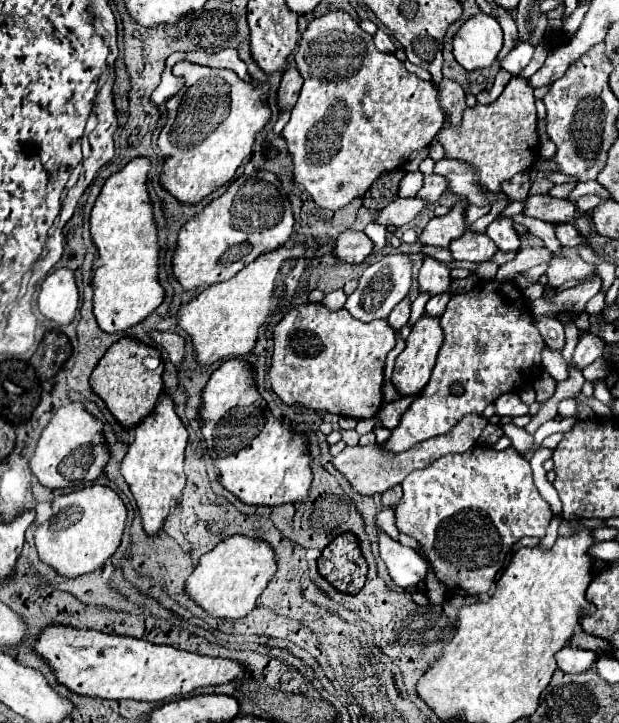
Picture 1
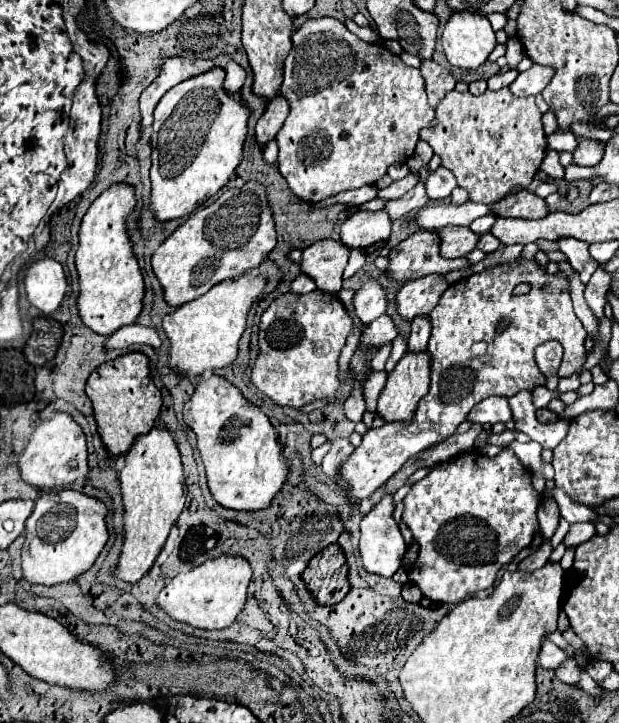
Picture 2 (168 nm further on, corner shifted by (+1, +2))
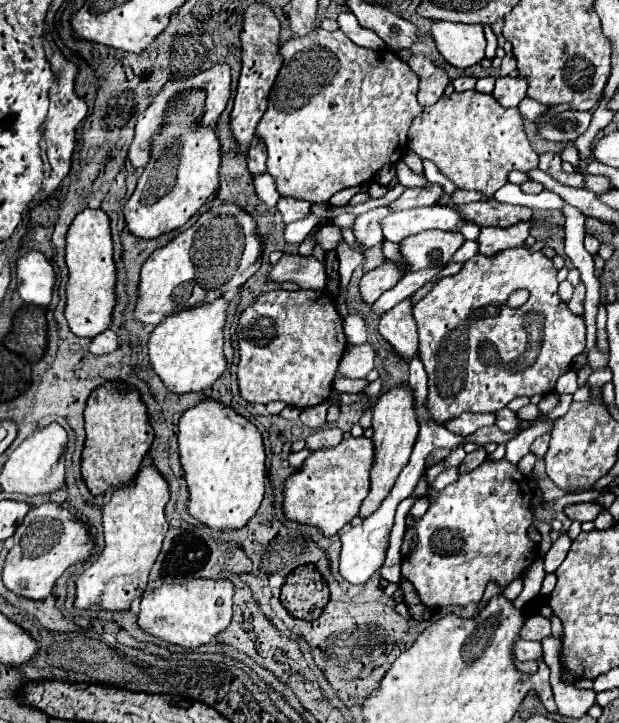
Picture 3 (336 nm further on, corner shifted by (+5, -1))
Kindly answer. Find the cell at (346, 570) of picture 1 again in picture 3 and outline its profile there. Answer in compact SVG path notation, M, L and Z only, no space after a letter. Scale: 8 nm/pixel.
M296 567L296 571L286 577L280 603L284 603L284 609L290 611L292 617L314 621L328 603L328 585L316 567Z

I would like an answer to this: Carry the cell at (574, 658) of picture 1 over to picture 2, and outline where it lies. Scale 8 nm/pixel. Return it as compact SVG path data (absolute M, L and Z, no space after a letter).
M544 640L544 644L542 644L542 650L540 650L540 666L542 668L558 668L560 664L564 664L566 660L568 660L570 656L568 656L568 652L566 650L562 650L560 646L556 646L554 642L550 642L550 640Z

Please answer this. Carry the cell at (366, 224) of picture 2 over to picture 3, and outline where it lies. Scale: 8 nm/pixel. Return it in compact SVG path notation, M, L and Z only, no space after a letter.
M324 223L318 227L318 231L314 233L314 241L316 245L320 245L322 249L326 251L332 251L338 247L338 243L342 241L342 229L330 225L330 223Z

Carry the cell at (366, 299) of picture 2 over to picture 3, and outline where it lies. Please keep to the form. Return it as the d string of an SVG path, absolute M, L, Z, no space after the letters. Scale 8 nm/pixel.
M358 315L346 317L344 319L344 331L346 331L346 337L350 343L354 343L354 345L366 343L366 325L364 325L362 317L358 317Z

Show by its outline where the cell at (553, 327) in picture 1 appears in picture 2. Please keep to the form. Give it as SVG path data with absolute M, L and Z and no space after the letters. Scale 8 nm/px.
M550 340L550 342L544 342L540 344L540 348L536 348L536 362L538 362L538 368L540 372L546 376L546 386L550 390L554 390L558 386L558 368L560 368L560 362L562 362L562 354L564 350L560 348L560 342L556 340Z

